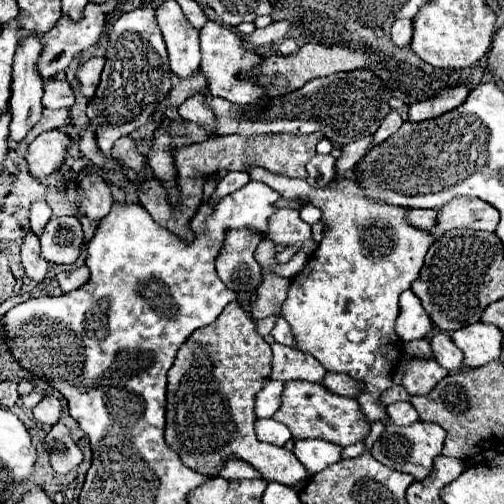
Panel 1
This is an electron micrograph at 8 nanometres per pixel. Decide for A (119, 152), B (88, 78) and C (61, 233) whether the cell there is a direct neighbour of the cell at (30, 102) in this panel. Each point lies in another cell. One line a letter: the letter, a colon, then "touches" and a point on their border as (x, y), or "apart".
A: apart
B: apart
C: apart

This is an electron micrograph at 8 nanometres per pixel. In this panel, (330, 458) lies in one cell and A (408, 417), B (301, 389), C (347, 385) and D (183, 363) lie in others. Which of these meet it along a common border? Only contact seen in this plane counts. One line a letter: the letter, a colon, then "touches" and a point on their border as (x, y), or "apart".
A: apart
B: touches (324, 439)
C: apart
D: touches (301, 463)

